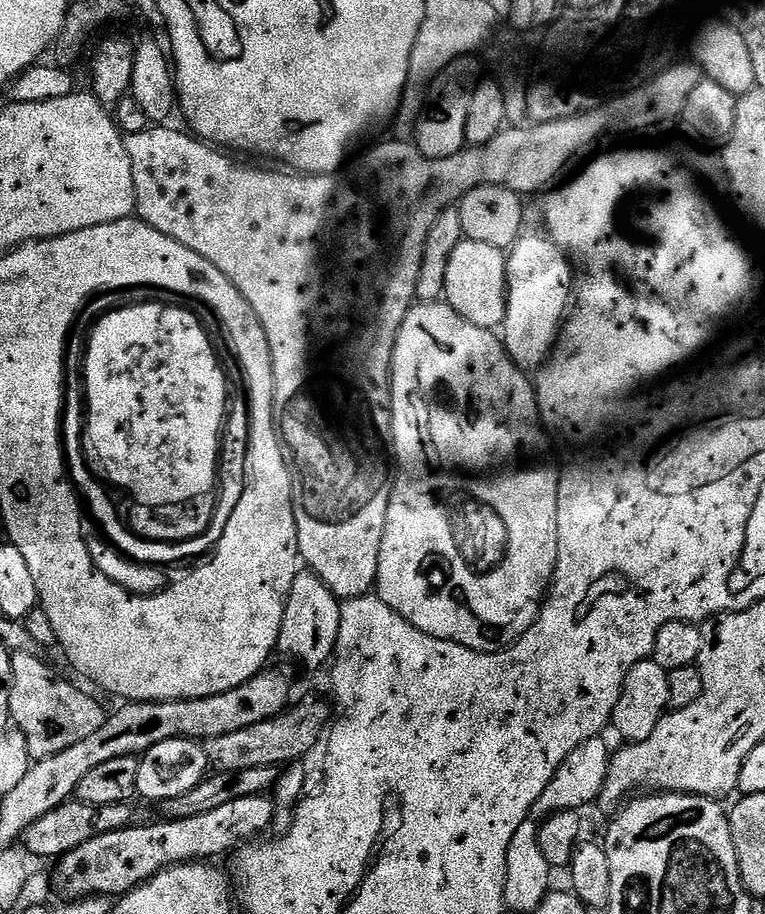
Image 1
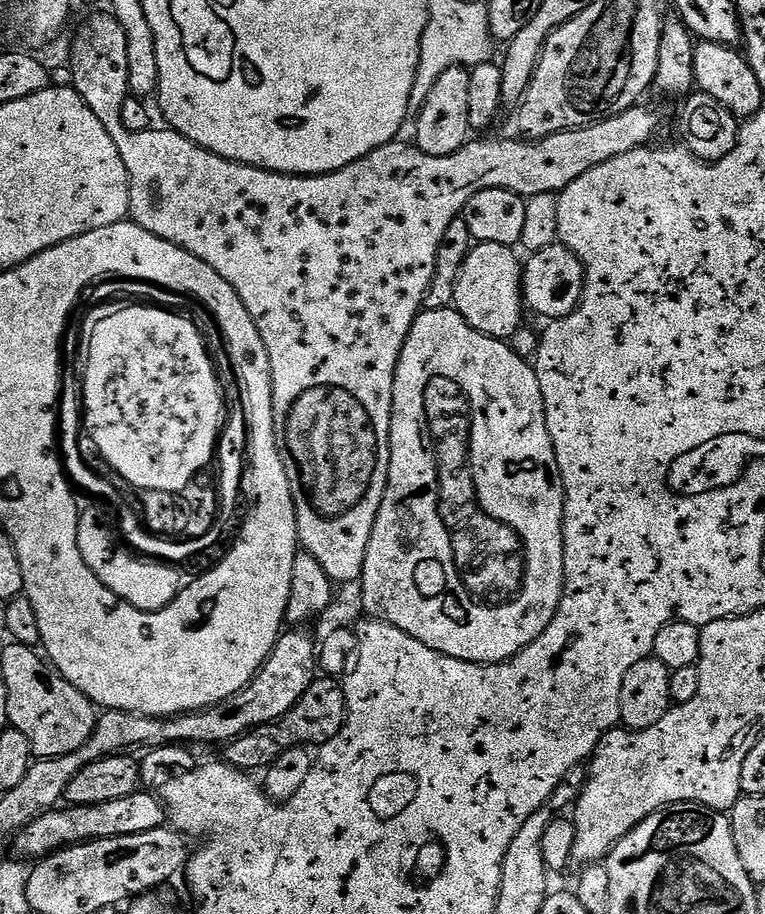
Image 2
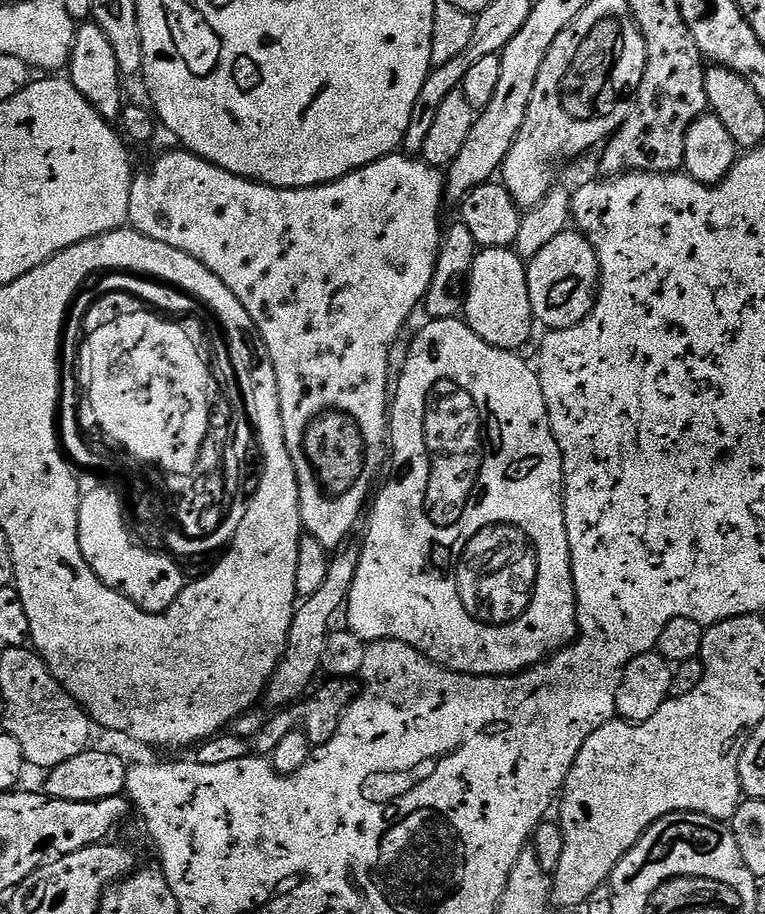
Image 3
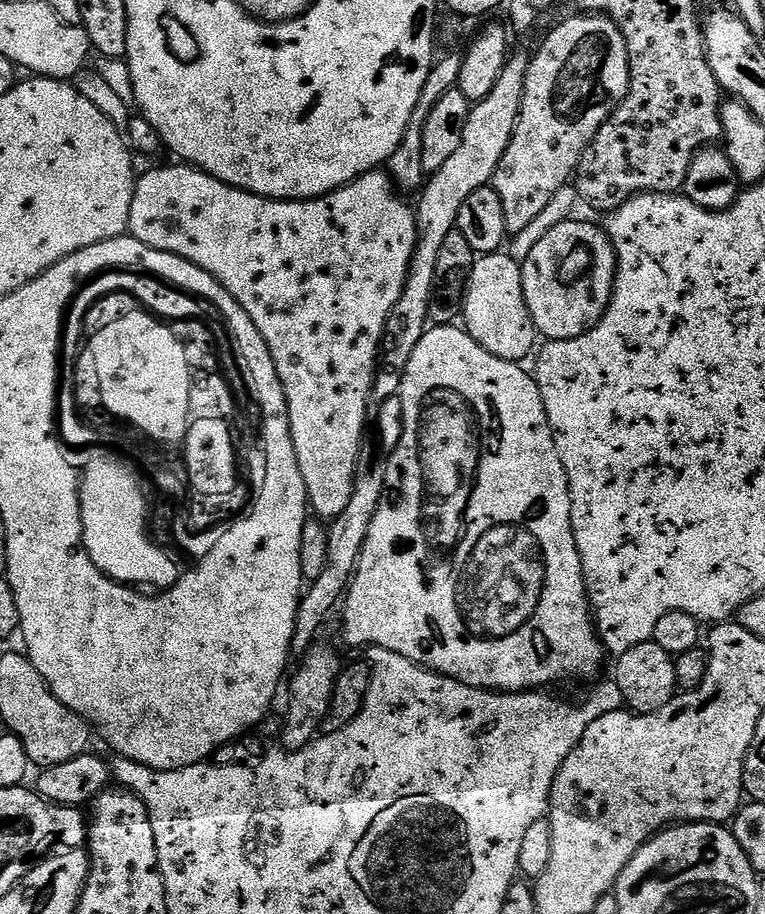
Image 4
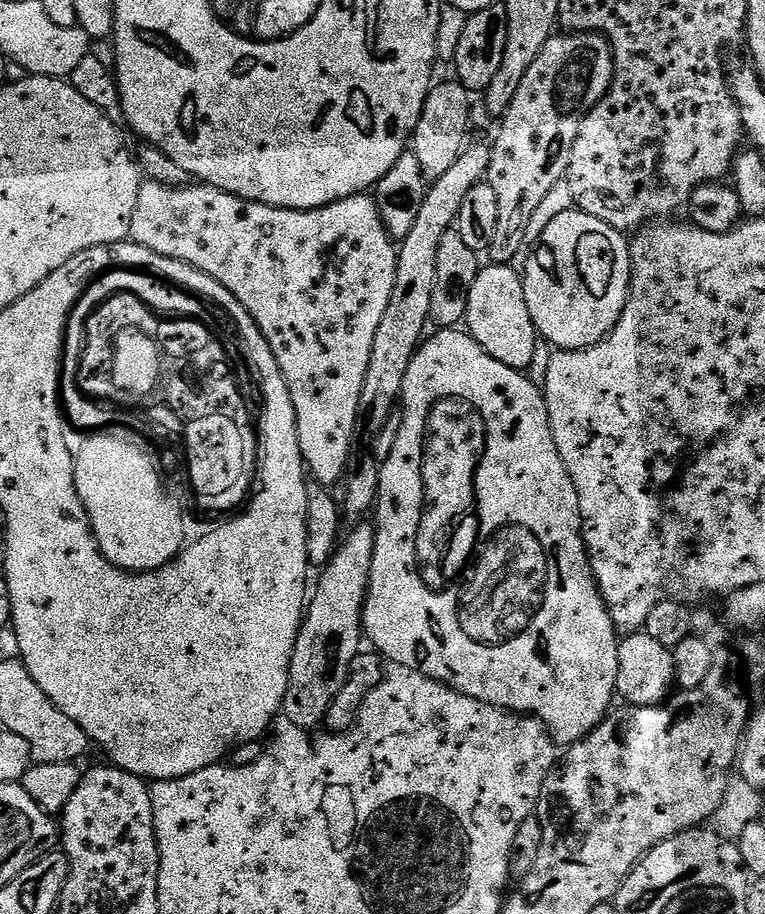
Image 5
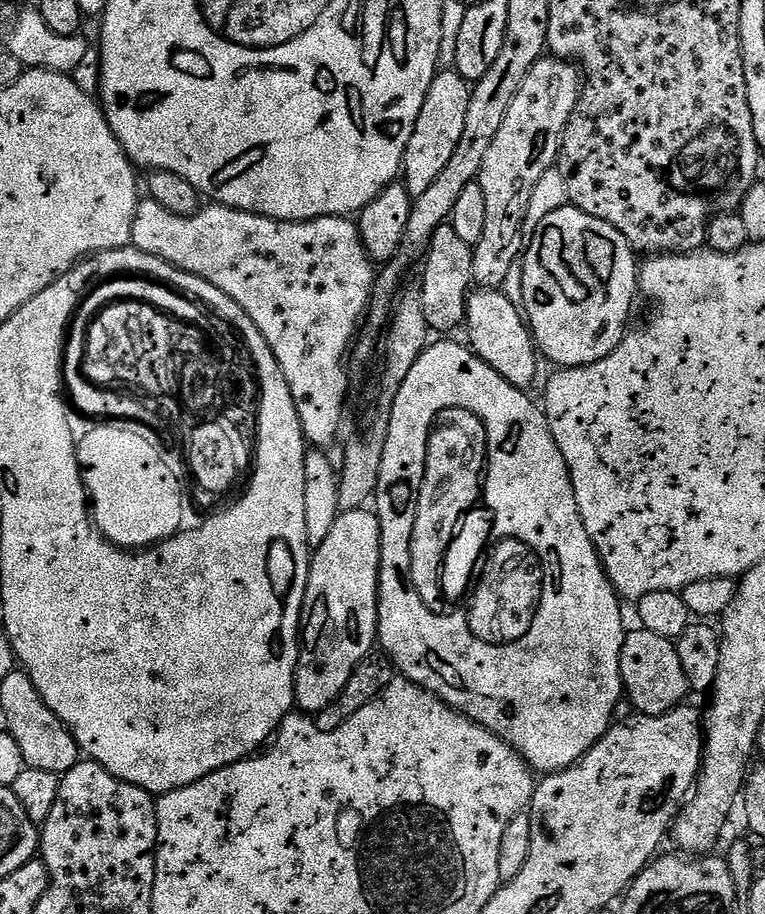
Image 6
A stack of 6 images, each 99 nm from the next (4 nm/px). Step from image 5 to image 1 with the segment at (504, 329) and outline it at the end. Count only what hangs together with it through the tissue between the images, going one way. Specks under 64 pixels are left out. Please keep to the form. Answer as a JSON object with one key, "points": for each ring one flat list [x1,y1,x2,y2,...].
{"points":[[458,242,446,266,443,299,455,312,462,314,466,322,474,322,474,326,483,328,499,329,508,309,508,258,505,249,489,246,487,242]]}

